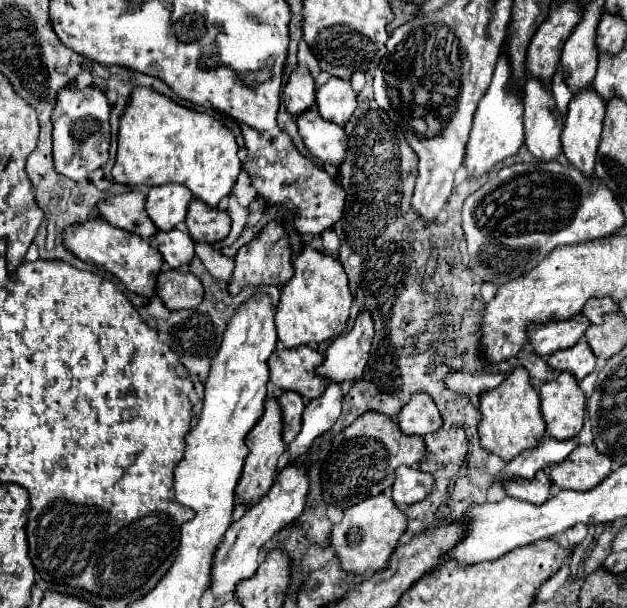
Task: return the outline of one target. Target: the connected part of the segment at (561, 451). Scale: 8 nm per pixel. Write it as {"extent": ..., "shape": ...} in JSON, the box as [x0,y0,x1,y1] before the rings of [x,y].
{"extent":[496,435,578,481],"shape":[[[546,435],[538,447],[526,449],[526,453],[520,453],[518,457],[514,457],[514,461],[510,461],[504,467],[504,471],[496,477],[496,481],[504,481],[512,475],[532,479],[536,475],[536,471],[546,469],[550,463],[564,461],[576,445],[578,445],[578,437],[574,437],[570,441],[558,441],[558,439],[552,439]]]}

